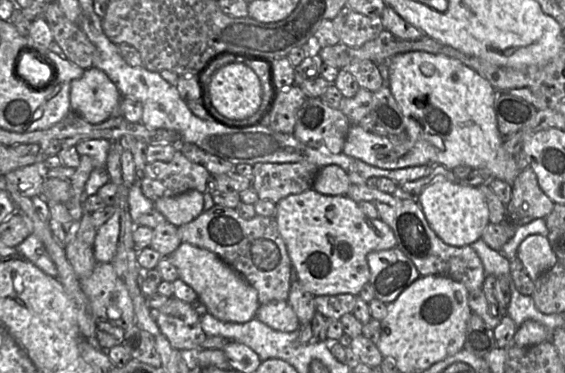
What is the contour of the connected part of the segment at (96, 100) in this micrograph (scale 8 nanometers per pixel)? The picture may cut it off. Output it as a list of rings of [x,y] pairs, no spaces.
[[[94,66],[85,69],[83,75],[71,83],[71,110],[91,124],[102,123],[113,116],[121,98],[107,74]]]

